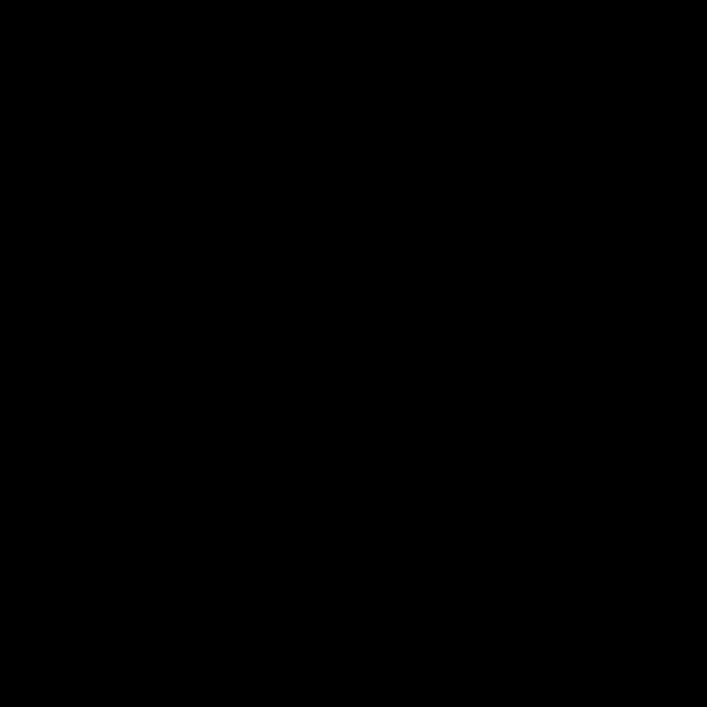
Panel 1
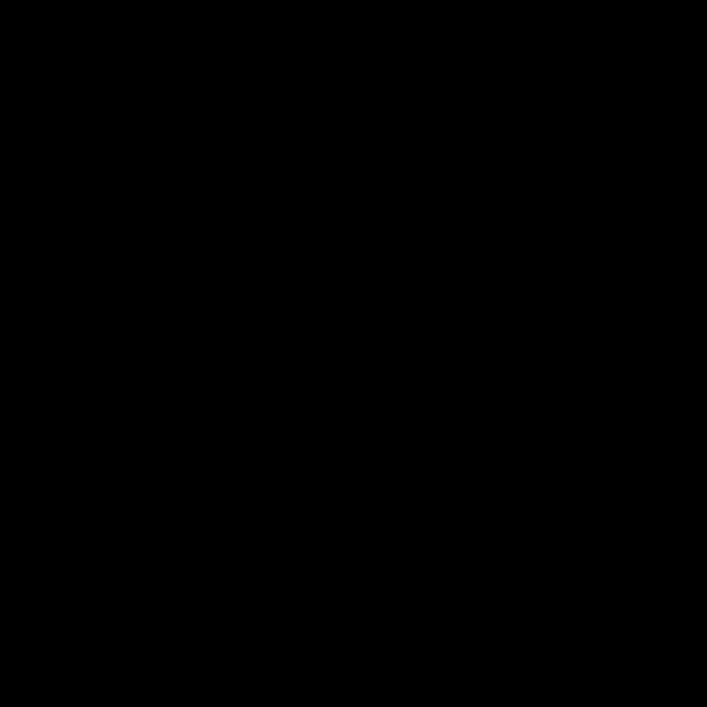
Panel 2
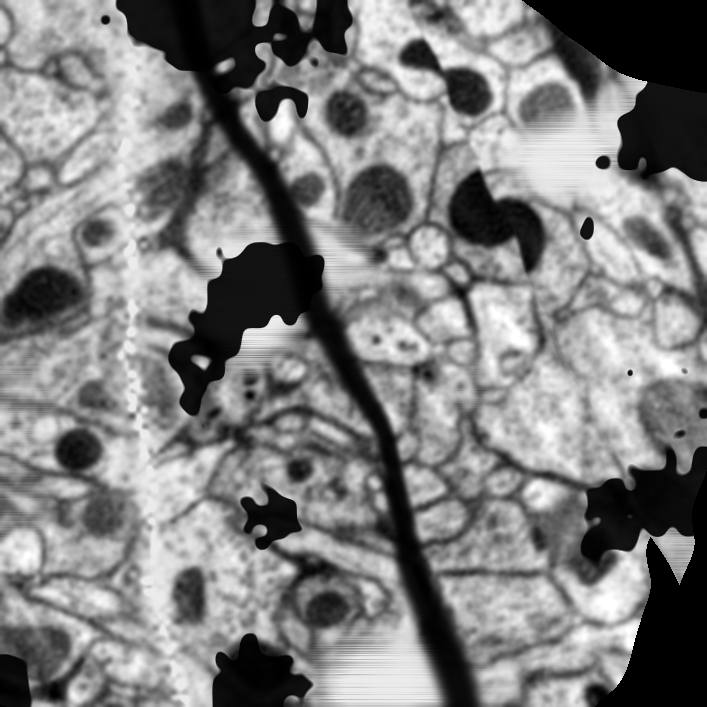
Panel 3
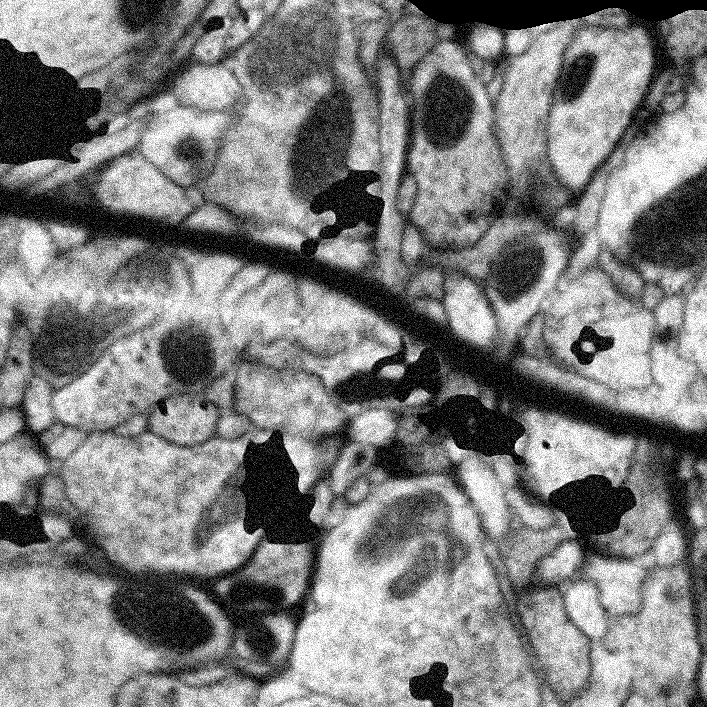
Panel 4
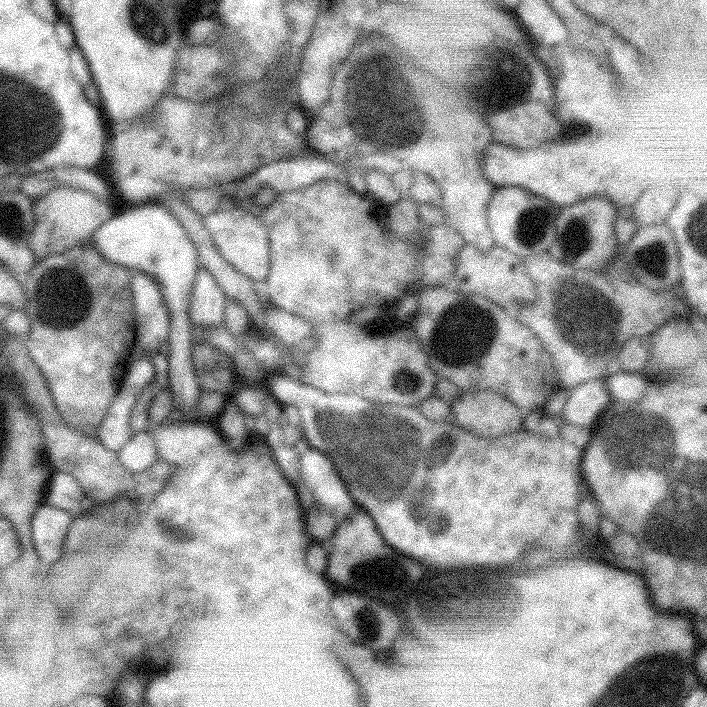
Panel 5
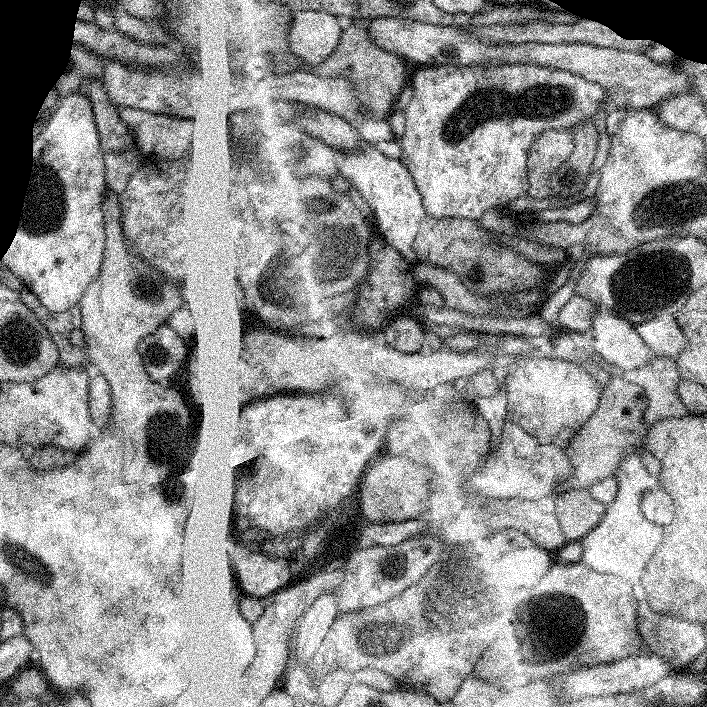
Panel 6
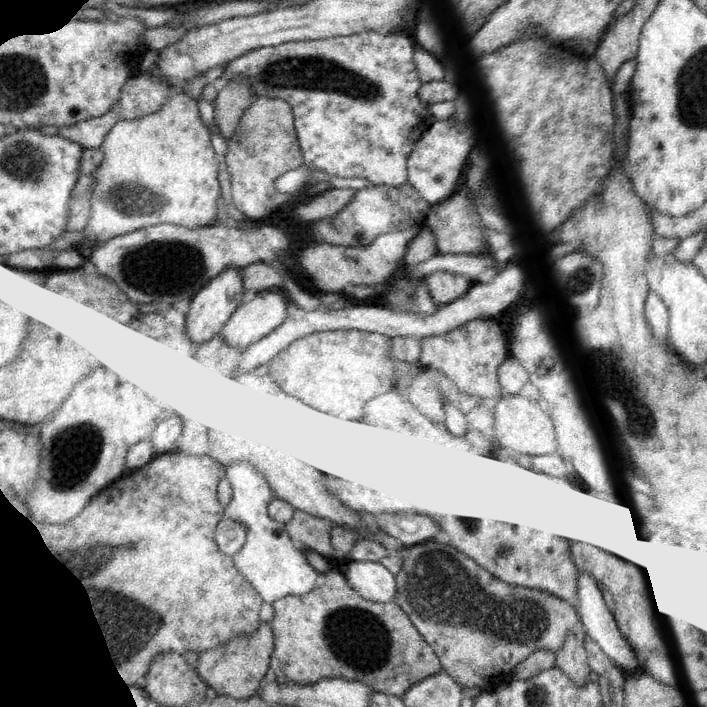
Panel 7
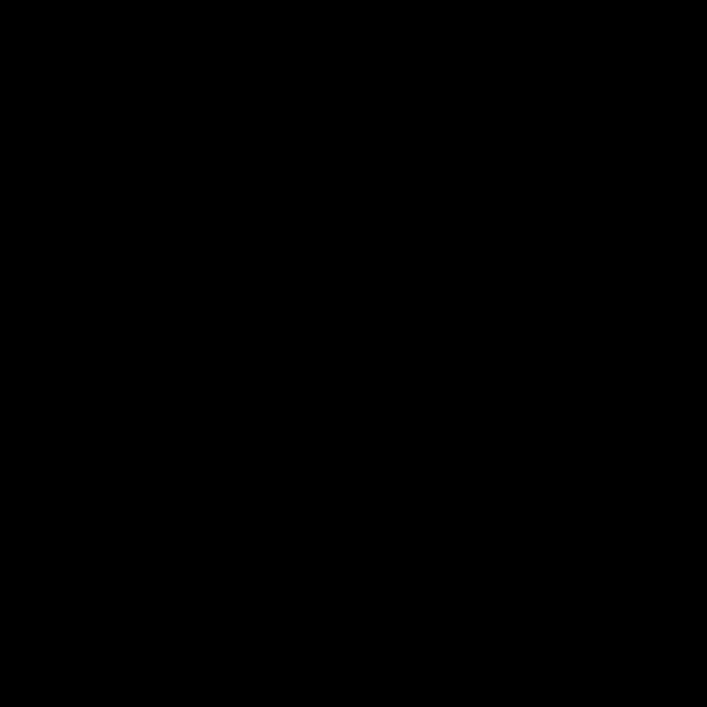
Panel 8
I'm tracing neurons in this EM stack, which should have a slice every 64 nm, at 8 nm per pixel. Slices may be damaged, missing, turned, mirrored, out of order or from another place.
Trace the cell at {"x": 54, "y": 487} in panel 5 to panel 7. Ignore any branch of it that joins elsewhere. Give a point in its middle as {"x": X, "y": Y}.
{"x": 579, "y": 3}

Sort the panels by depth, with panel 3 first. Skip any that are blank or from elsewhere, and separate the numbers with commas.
3, 6, 7, 4, 5

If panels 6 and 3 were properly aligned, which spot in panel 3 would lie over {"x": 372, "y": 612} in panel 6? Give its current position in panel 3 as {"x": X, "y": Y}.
{"x": 323, "y": 136}

